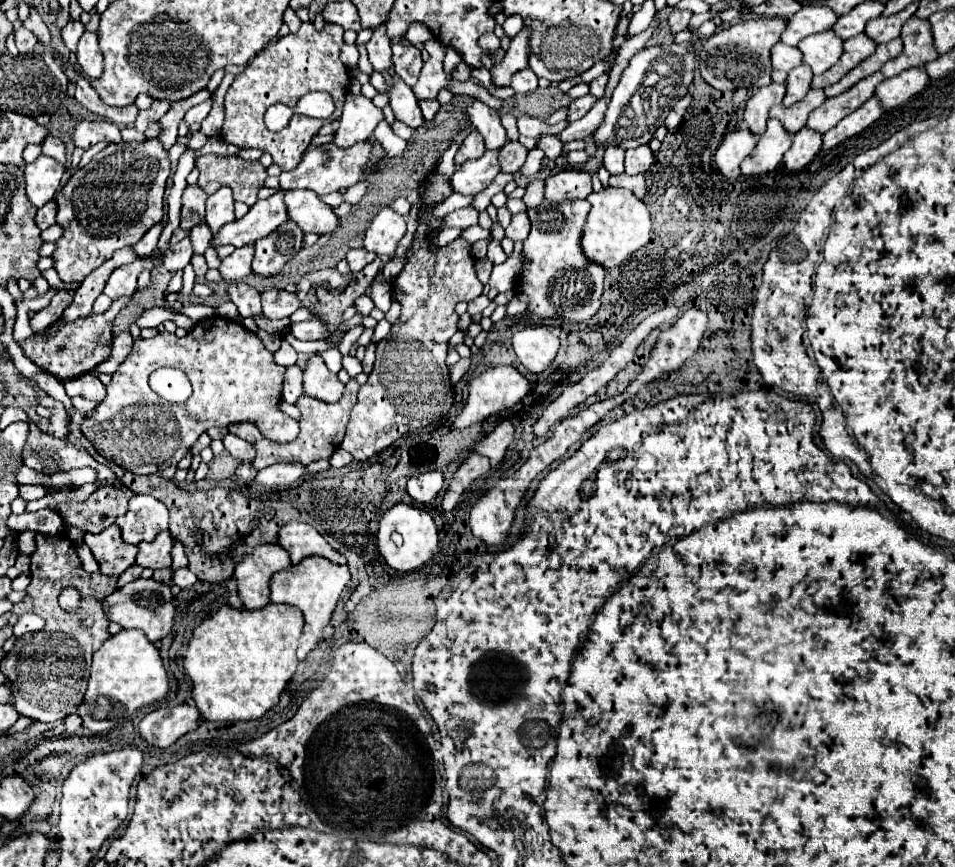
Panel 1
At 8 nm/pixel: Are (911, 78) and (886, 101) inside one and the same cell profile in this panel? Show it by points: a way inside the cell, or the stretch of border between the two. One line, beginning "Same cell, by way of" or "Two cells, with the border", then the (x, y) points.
Same cell, by way of (909, 89)

